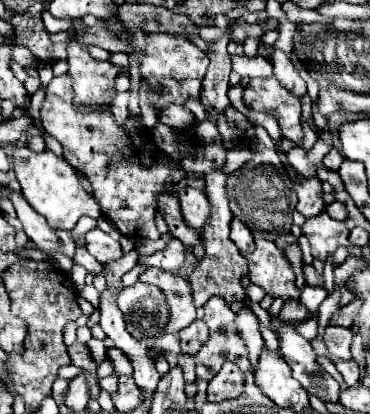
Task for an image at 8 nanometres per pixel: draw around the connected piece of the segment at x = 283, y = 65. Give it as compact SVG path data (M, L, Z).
M275 49L271 53L273 57L273 73L275 77L279 79L279 83L289 89L291 93L295 93L297 97L303 97L305 95L305 81L299 77L293 61L289 59L289 55L281 49Z

